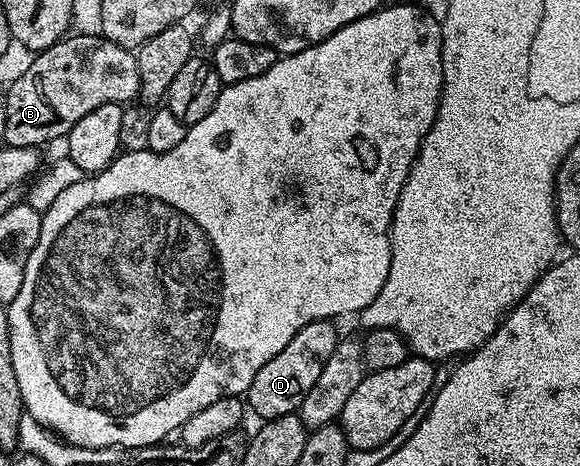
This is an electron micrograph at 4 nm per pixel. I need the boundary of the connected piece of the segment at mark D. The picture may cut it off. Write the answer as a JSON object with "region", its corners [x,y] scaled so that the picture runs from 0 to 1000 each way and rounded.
{"region":[[[550,687],[521,700],[503,732],[438,803],[438,820],[431,820],[424,843],[424,867],[448,891],[450,903],[516,886],[528,845],[541,837],[541,820],[548,820],[562,777],[569,777],[569,760],[579,749],[583,715],[576,697],[572,687]]]}

